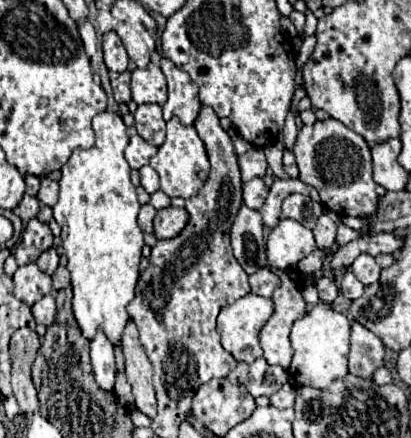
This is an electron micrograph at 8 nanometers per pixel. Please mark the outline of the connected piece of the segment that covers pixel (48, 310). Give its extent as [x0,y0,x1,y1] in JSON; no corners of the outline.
[32,295,56,325]

